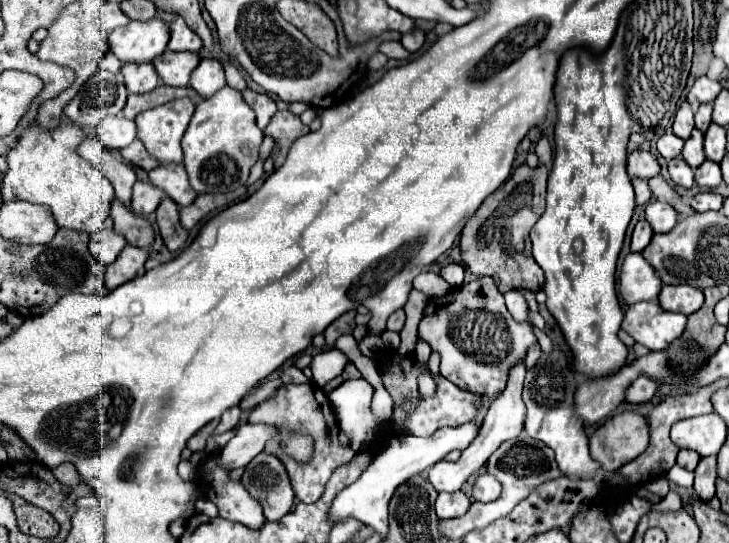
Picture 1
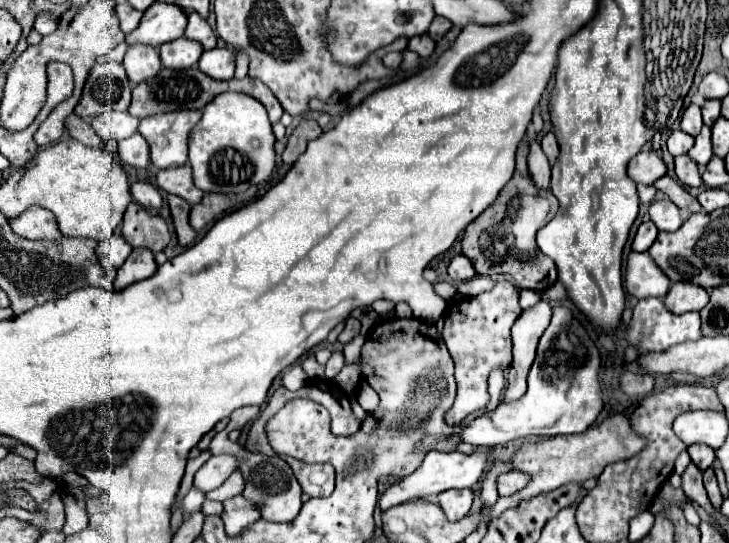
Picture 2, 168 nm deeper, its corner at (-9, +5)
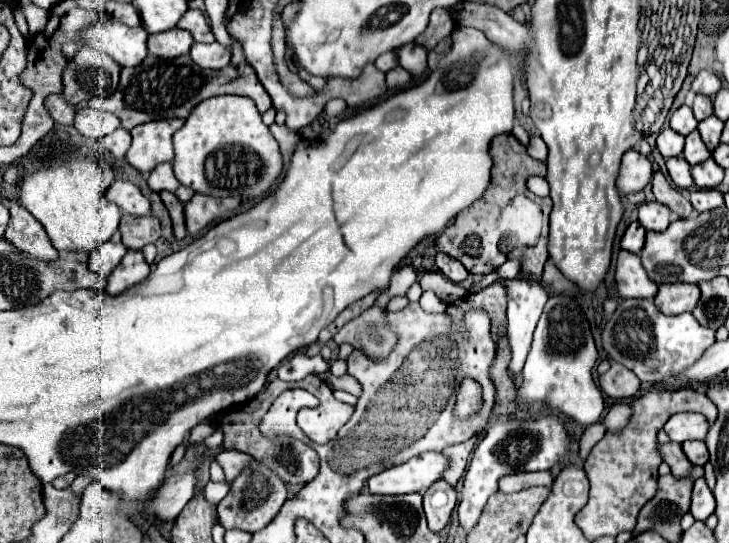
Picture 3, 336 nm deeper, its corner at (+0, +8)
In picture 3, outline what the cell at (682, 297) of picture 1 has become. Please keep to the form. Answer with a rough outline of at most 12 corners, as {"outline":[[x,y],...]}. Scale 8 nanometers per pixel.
{"outline":[[661,284],[655,306],[669,316],[693,312],[697,284]]}

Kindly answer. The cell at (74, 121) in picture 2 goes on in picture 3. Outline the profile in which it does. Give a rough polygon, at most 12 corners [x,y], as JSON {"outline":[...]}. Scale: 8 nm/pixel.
{"outline":[[49,94],[45,108],[59,124],[73,124],[75,106]]}

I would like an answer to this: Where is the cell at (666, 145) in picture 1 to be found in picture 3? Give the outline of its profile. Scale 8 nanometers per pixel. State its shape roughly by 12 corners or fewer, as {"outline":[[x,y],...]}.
{"outline":[[669,126],[657,136],[665,160],[683,152],[685,138]]}

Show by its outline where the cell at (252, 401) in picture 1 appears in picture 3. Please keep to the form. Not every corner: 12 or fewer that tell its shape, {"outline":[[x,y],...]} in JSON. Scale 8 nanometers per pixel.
{"outline":[[293,354],[279,364],[281,380],[303,380],[329,370],[321,356]]}

